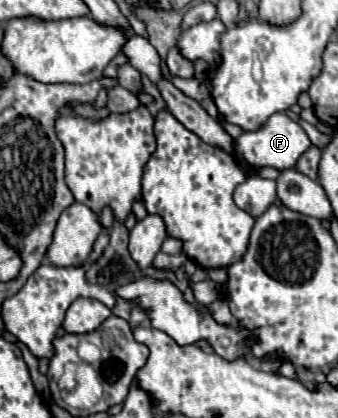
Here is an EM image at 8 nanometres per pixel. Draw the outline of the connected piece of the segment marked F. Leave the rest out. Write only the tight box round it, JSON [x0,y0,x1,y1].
[235,113,311,169]

